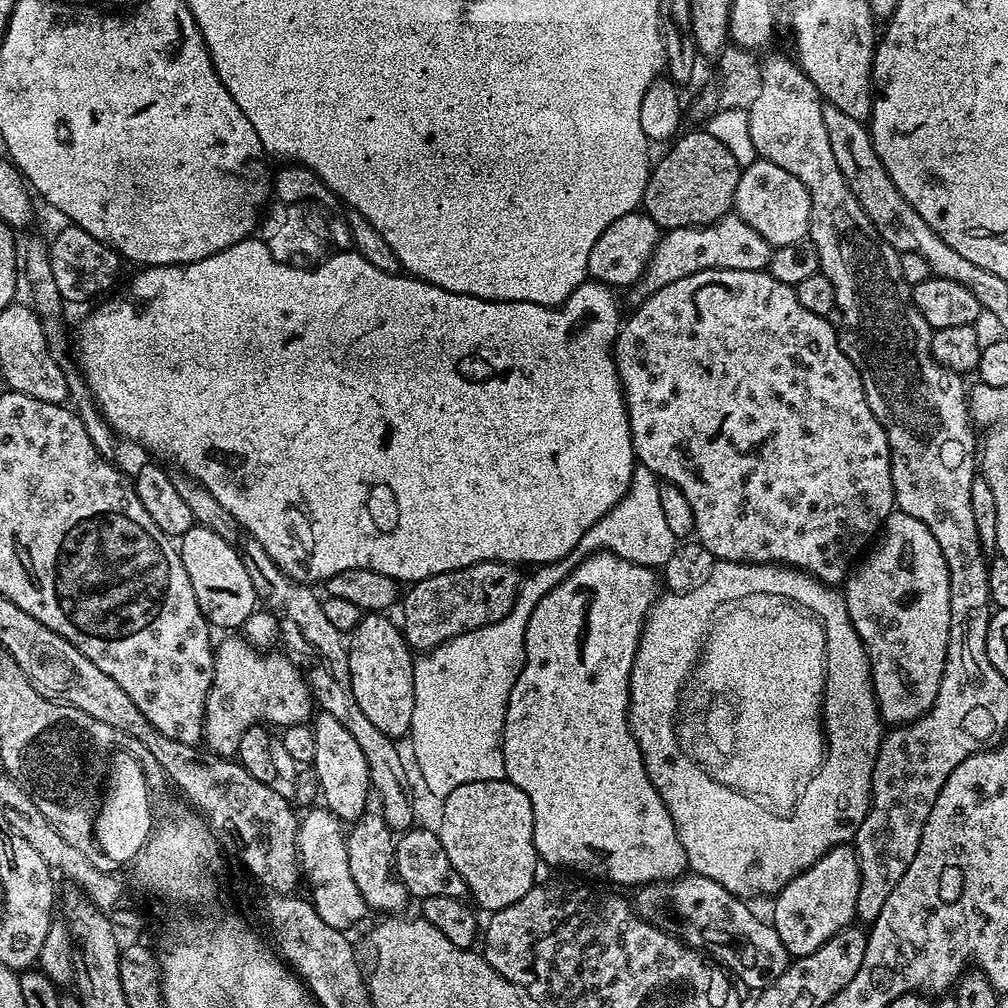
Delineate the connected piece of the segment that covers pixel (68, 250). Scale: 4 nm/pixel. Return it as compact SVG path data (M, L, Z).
M75 226L64 227L68 228L62 229L47 245L49 264L58 292L69 305L84 304L92 299L95 301L111 293L117 287L116 274L122 265L121 257L110 246L94 238L94 234L86 234L86 230Z

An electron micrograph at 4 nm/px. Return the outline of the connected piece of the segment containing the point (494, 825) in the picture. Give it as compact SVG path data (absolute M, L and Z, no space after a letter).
M505 778L502 780L466 782L462 786L458 786L458 790L450 790L450 794L443 797L441 804L444 805L440 808L440 828L438 827L438 835L442 842L442 850L446 850L446 858L450 858L450 866L454 866L454 870L458 870L458 874L462 874L471 899L475 901L477 905L480 903L481 906L485 908L485 913L488 914L497 912L506 906L510 906L514 902L518 902L518 898L522 898L522 894L526 894L531 890L533 884L537 883L538 880L538 876L536 876L538 857L536 854L536 847L534 846L534 814L530 806L530 798L526 798L526 794L522 790L518 790L518 786L514 786Z

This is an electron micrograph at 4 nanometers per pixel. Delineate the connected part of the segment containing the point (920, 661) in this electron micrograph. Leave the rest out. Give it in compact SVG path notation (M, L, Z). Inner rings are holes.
M893 510L870 551L849 571L842 585L842 595L850 622L868 655L873 694L881 721L888 726L911 724L934 706L942 670L946 666L950 638L950 574L946 558L942 558L942 546L938 546L934 534L930 534L918 518Z

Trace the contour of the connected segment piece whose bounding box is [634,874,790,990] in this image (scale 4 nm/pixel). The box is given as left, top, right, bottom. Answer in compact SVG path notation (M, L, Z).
M685 874L673 880L641 884L635 892L634 907L639 916L719 962L741 985L763 990L788 969L788 951L771 923L759 920L741 897L710 877Z

